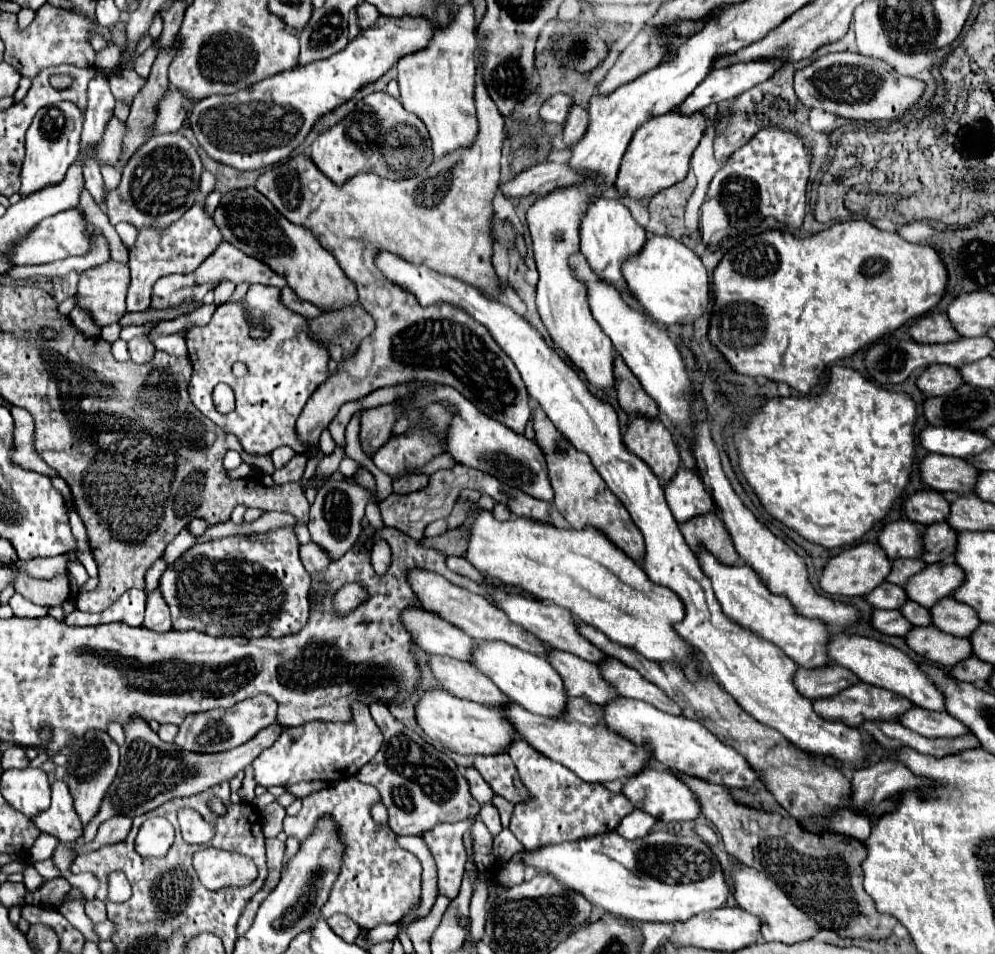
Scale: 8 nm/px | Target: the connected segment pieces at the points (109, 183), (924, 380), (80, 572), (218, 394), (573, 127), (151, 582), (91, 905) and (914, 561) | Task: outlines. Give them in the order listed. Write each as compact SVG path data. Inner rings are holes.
M104 166L102 176L104 176L104 194L108 194L110 190L114 190L120 184L120 170L118 168Z
M932 364L920 374L916 384L928 396L944 396L944 394L956 390L958 386L962 386L964 380L962 380L962 374L958 372L958 368L944 366L944 364Z
M68 554L68 558L70 558L70 574L76 578L76 582L78 582L78 586L82 586L86 580L88 580L88 574L86 574L86 570L84 570L84 566L80 564L80 562L76 562L76 554Z
M218 384L213 391L213 402L220 414L230 414L234 410L234 392L226 384Z
M572 104L568 110L568 118L564 124L564 144L572 146L574 142L578 142L578 138L582 138L584 130L588 126L588 112L586 108Z
M160 556L160 560L156 560L156 562L148 568L148 572L145 574L144 588L146 596L151 592L154 592L154 589L158 587L158 580L160 580L160 576L162 576L162 572L164 572L166 568L168 568L168 564L166 564L164 556Z
M94 898L90 902L86 902L86 914L88 918L94 922L94 924L100 924L100 922L106 922L108 916L106 916L106 906L102 900Z
M896 558L892 562L892 572L888 574L888 582L904 586L908 582L908 578L912 578L914 574L918 574L920 570L924 570L928 564L922 558Z

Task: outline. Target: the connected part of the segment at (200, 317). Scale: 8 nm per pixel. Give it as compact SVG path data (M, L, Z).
M202 304L202 308L190 312L190 314L182 316L182 318L176 318L176 320L172 320L172 322L168 322L168 324L162 324L162 322L156 324L156 326L152 328L152 332L148 334L148 338L154 340L154 338L158 338L158 336L174 334L174 332L178 332L178 330L186 330L192 328L192 326L206 326L210 322L214 310L216 310L216 304L210 304L210 306Z

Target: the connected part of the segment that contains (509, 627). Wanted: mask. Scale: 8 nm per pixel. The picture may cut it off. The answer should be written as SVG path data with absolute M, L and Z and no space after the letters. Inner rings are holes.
M420 568L408 570L408 582L410 582L412 590L416 592L422 608L426 608L426 610L438 614L440 618L444 618L446 622L458 626L460 630L464 630L474 640L504 640L504 642L508 642L520 650L544 656L544 652L546 652L544 644L534 634L526 632L522 626L510 622L508 616L502 610L498 610L496 606L492 606L484 596L478 596L466 588L460 588L436 572L420 570Z

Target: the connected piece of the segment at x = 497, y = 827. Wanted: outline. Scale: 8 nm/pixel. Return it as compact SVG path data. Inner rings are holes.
M492 802L484 804L480 808L480 820L488 826L488 830L492 832L492 836L496 836L500 830L502 830L502 824L500 824L500 816L498 816L498 810Z

